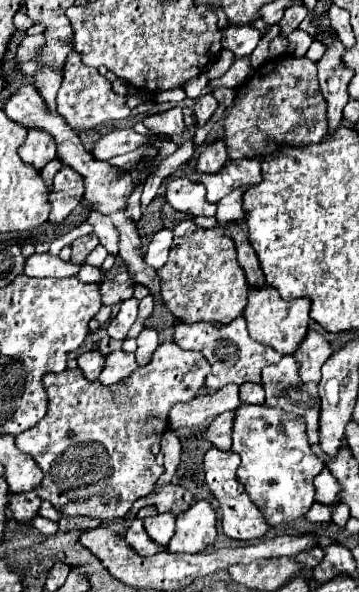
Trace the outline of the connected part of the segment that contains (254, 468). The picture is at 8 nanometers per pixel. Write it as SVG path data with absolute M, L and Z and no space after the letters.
M240 403L232 427L232 451L240 455L238 479L244 483L250 499L260 507L268 525L288 525L304 517L314 503L314 477L324 469L324 463L312 453L306 423L296 415L278 411L266 405Z

